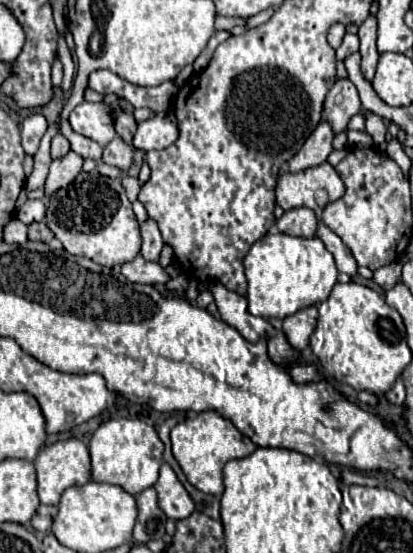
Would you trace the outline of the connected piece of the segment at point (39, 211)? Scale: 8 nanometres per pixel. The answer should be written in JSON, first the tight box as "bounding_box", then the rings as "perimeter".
{"bounding_box":[16,200,46,224],"perimeter":[[[26,200],[26,204],[16,214],[24,224],[32,222],[43,222],[46,216],[46,206],[42,200]]]}

